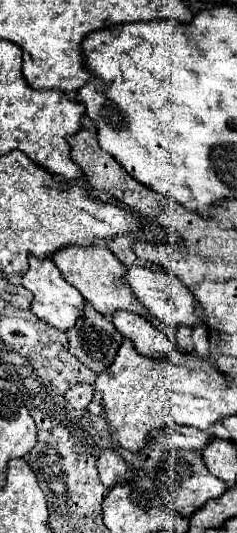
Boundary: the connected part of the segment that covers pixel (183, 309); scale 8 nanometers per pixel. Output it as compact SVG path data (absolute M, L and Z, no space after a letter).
M131 265L131 267L127 267L127 271L123 275L123 283L133 291L135 299L145 307L149 319L155 325L181 325L181 323L197 325L199 323L199 319L193 311L191 291L175 275L165 273L165 271L151 271L151 269L145 269L139 265Z

